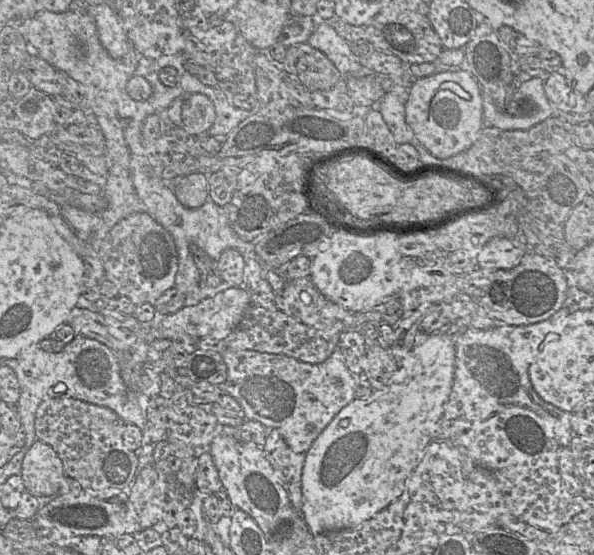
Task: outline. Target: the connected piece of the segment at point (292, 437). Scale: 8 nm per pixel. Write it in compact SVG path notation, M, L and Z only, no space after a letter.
M231 347L224 350L222 357L227 366L227 378L223 384L220 384L223 386L223 392L228 393L239 402L246 419L258 421L267 429L278 430L289 446L292 476L287 483L287 491L292 507L301 513L301 479L305 455L313 441L334 416L356 398L357 377L348 370L338 348L322 363L305 363L283 354L269 354Z

